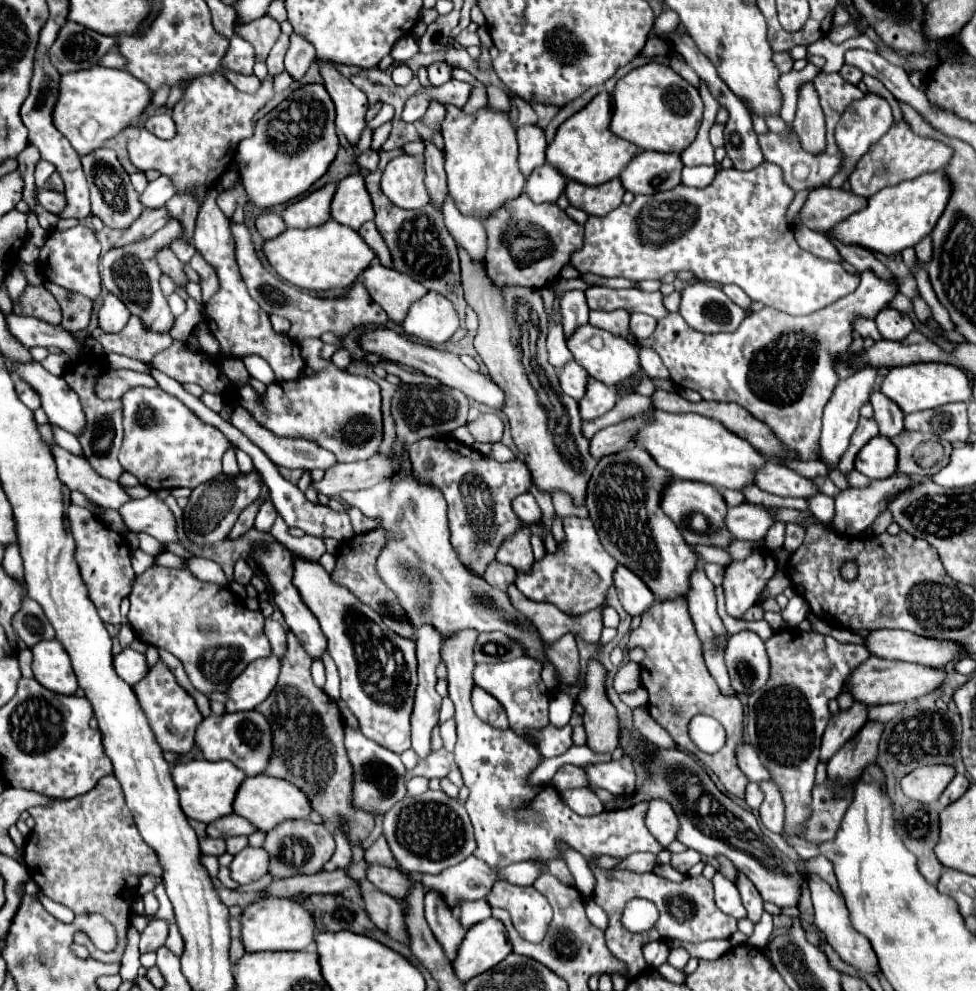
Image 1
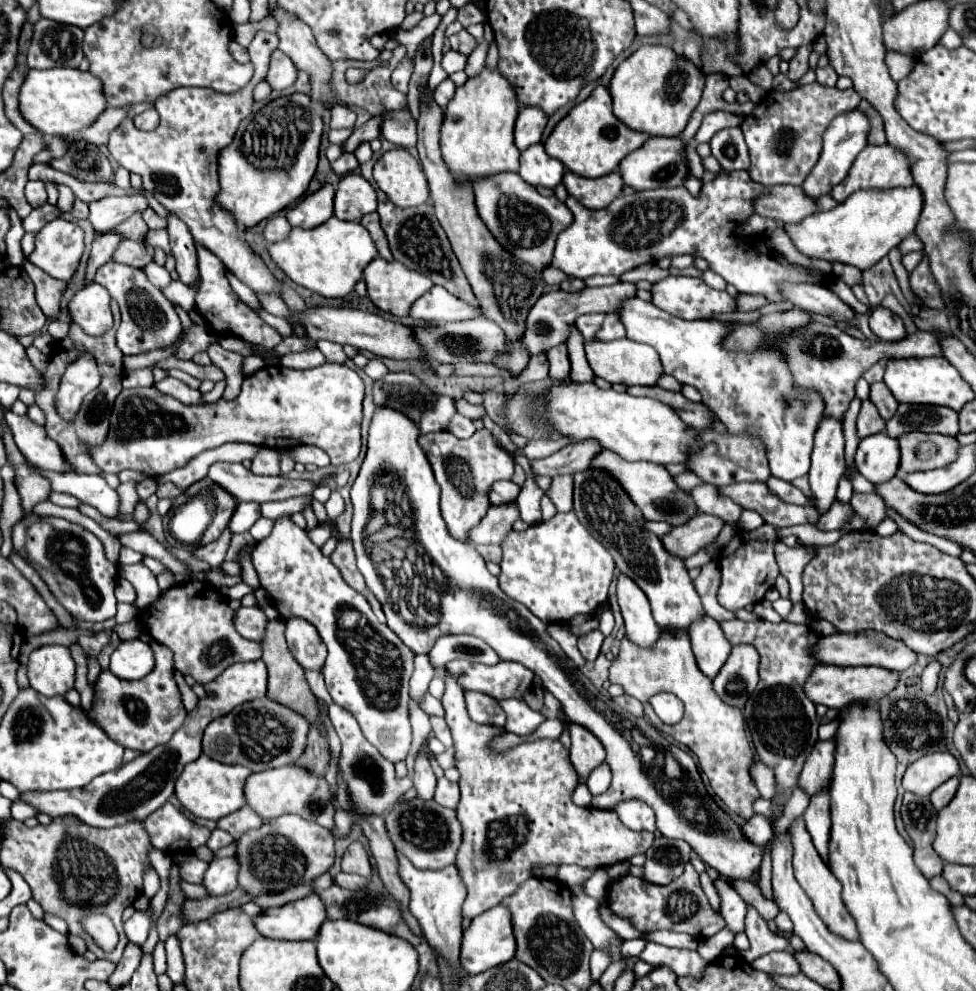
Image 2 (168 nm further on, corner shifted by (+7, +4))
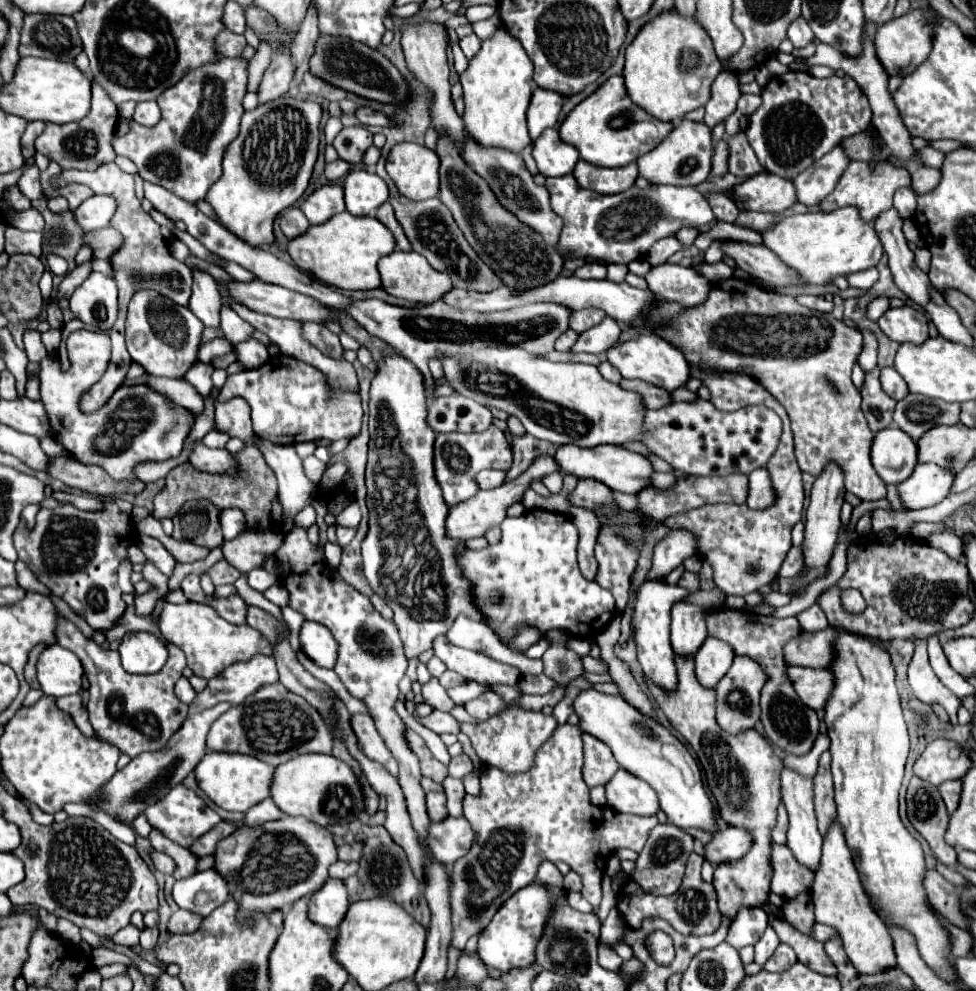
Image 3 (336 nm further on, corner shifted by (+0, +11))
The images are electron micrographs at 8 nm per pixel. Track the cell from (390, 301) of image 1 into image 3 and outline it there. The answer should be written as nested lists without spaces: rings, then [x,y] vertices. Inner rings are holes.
[[[394,250],[392,254],[378,260],[378,272],[380,272],[380,278],[382,278],[382,288],[388,294],[402,298],[402,300],[408,300],[408,302],[414,302],[414,304],[432,304],[432,302],[440,300],[440,296],[452,288],[450,276],[434,270],[424,260],[424,256],[420,256],[418,252]]]

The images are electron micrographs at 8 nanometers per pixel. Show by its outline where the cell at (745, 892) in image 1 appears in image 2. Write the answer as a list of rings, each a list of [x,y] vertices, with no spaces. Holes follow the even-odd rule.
[[[749,905],[749,913],[747,913],[747,937],[751,943],[751,957],[761,957],[767,955],[771,951],[783,951],[789,949],[789,941],[785,937],[779,937],[777,933],[773,933],[767,927],[767,921],[755,911],[755,907]]]

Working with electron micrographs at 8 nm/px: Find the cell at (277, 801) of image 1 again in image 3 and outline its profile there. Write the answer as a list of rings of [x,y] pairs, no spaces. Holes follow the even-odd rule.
[[[302,754],[274,770],[270,798],[288,816],[304,816],[320,826],[350,824],[362,818],[364,800],[352,770],[330,754]]]

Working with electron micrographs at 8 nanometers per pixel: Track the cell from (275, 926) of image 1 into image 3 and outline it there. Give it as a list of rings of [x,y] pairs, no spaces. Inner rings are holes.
[[[328,878],[320,892],[314,892],[308,902],[310,920],[318,926],[336,928],[348,910],[348,894],[342,880]]]

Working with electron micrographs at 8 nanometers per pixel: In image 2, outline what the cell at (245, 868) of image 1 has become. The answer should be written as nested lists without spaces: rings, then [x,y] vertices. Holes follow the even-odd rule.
[[[235,857],[225,859],[213,859],[209,863],[209,869],[203,875],[203,887],[209,897],[219,897],[225,893],[231,893],[237,887],[237,869],[239,863]]]

